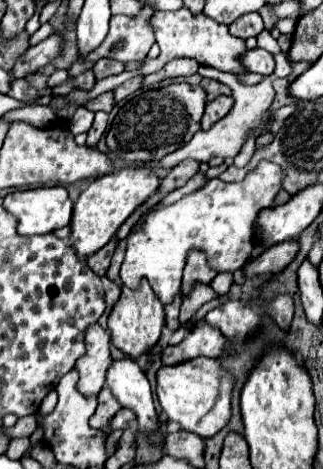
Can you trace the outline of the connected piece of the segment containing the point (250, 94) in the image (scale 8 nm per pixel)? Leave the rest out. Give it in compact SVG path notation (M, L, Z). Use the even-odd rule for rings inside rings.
M201 65L198 73L202 77L215 79L221 81L221 83L225 83L225 85L229 85L231 96L234 100L231 113L227 113L227 117L223 117L223 121L217 121L211 129L207 129L207 131L203 131L203 129L197 131L197 133L193 135L193 139L191 139L189 143L185 143L183 147L179 147L175 153L169 153L167 157L163 157L163 159L159 159L159 161L145 163L145 165L141 165L141 167L149 167L149 169L159 171L159 169L173 169L173 167L179 165L183 159L195 159L195 161L199 161L199 163L209 161L211 157L217 157L217 155L233 159L233 157L239 153L239 149L241 149L241 145L243 145L243 141L245 141L245 137L247 137L247 133L249 133L251 129L257 129L259 135L261 135L265 129L269 129L269 125L267 125L267 115L269 115L269 105L271 105L273 95L275 95L272 87L273 74L263 77L261 83L247 87L247 85L239 83L235 75L221 72L209 66Z

